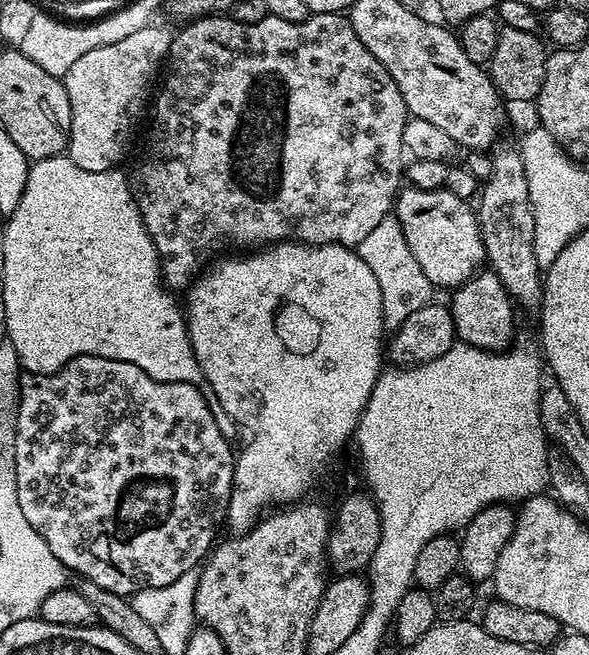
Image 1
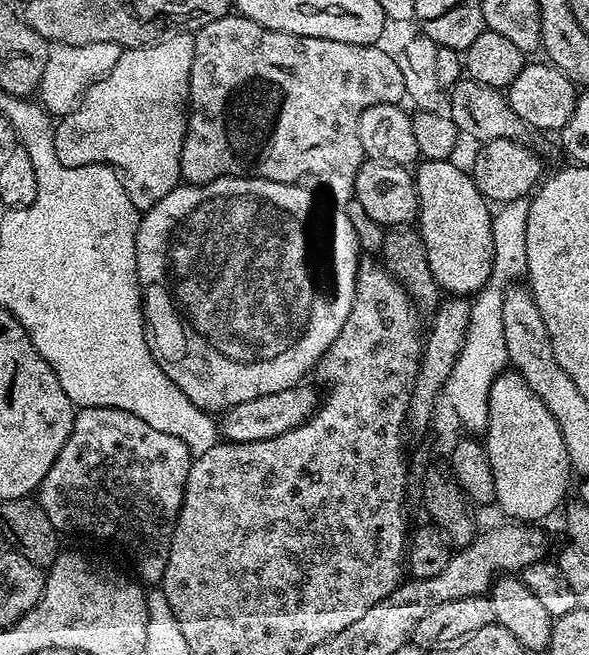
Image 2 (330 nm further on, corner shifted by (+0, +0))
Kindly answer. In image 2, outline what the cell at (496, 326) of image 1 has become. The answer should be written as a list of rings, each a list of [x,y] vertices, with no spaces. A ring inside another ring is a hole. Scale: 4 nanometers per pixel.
[[[429,160],[421,163],[415,169],[414,179],[416,193],[420,198],[418,231],[425,243],[426,258],[429,259],[430,272],[436,279],[437,286],[452,298],[475,297],[476,293],[486,286],[494,262],[494,212],[489,201],[484,199],[471,175],[465,169],[463,172],[452,160]]]

